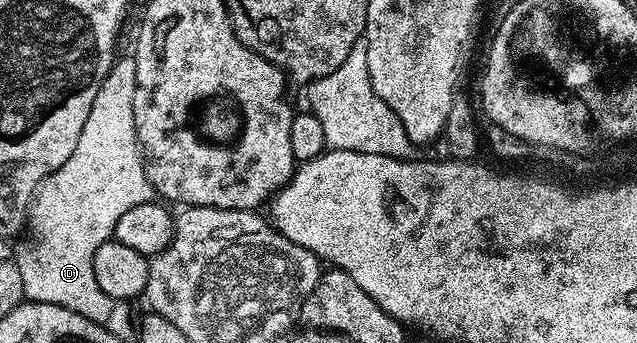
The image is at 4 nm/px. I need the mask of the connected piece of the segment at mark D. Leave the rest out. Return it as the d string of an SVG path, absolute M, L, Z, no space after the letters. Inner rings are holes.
M119 56L108 75L104 75L100 91L96 91L96 100L92 102L92 111L88 111L84 131L80 131L76 151L72 151L72 155L64 159L62 166L48 174L35 189L28 210L28 229L30 225L34 246L26 245L16 253L16 277L19 282L22 280L22 289L29 300L41 301L44 305L57 307L62 311L71 309L71 314L87 322L95 321L98 327L104 325L107 314L110 314L110 302L114 299L102 290L94 277L94 256L98 253L98 244L113 234L116 219L120 219L124 211L140 203L155 200L156 197L152 183L148 183L148 175L144 171L142 149L138 146L132 115L132 99L136 99L136 63L133 56Z

